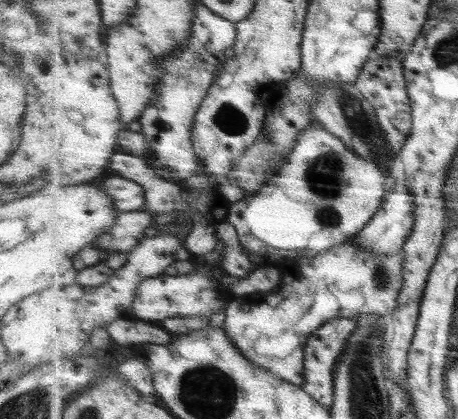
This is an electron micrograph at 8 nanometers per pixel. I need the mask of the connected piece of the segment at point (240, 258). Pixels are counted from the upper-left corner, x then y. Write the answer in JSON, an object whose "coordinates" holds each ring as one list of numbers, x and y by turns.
{"coordinates":[[225,221,218,227,218,235,226,243,222,272,237,278,251,275,256,270,255,265,252,257,242,248,237,228,230,221]]}

